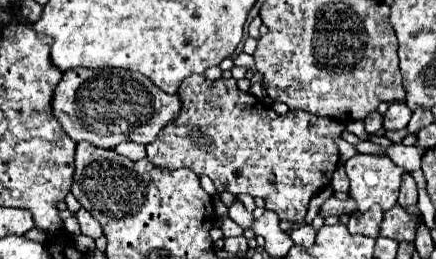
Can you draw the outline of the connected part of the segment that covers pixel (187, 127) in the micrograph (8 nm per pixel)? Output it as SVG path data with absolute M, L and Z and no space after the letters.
M191 75L181 83L179 97L183 97L183 113L179 115L179 121L167 125L167 129L163 129L163 133L147 145L147 159L165 169L189 167L195 173L205 173L215 183L217 191L263 197L265 207L275 211L279 219L301 223L313 195L331 183L331 177L339 165L339 149L335 141L341 139L345 125L341 121L333 121L331 117L319 117L303 111L277 115L255 95L239 91L235 79L221 77L217 81L209 81L203 75Z

